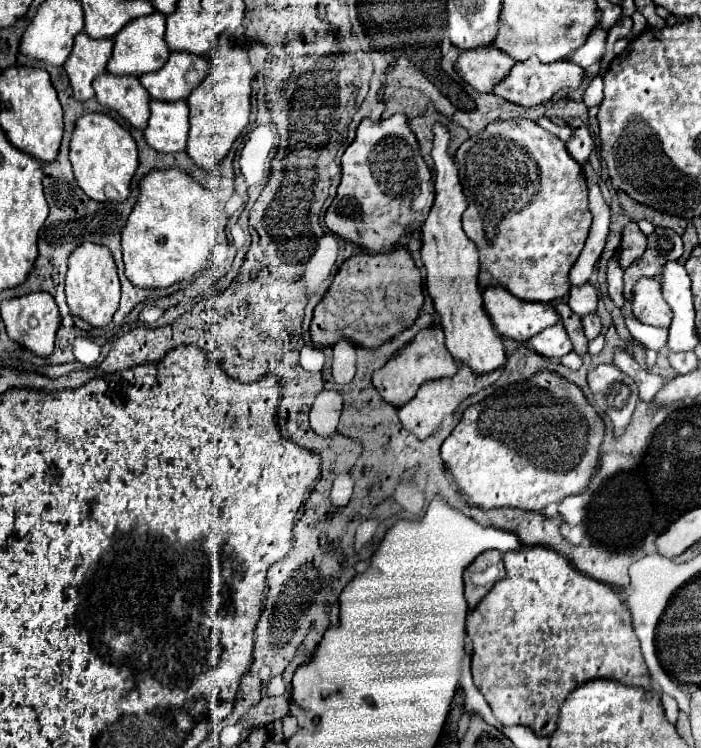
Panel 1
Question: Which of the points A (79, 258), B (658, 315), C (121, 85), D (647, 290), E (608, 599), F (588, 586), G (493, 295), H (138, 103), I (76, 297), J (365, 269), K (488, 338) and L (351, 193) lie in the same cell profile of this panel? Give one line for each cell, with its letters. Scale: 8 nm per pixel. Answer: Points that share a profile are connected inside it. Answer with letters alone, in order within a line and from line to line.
A I
B D
C H
E F
G
J
K
L

